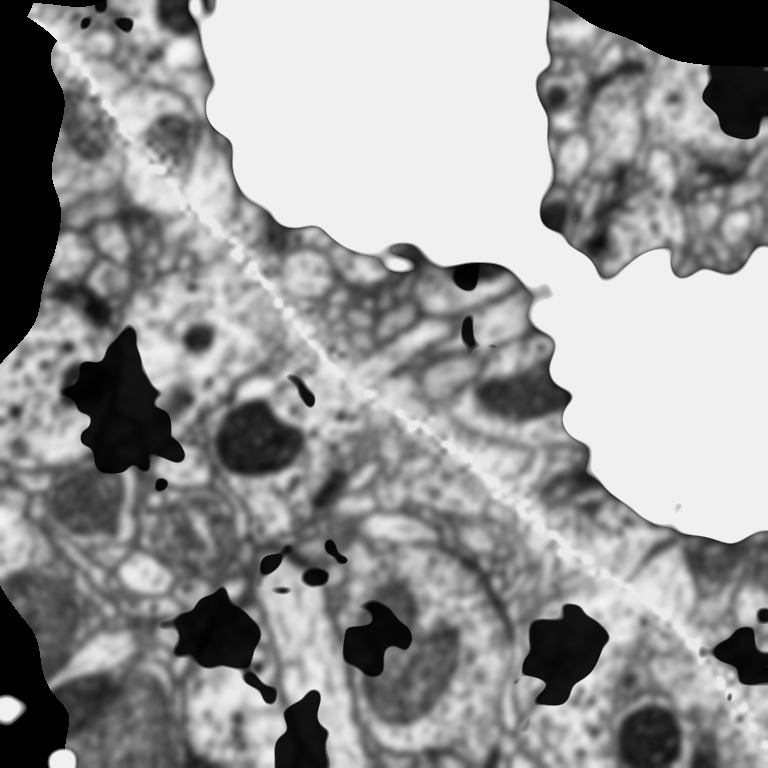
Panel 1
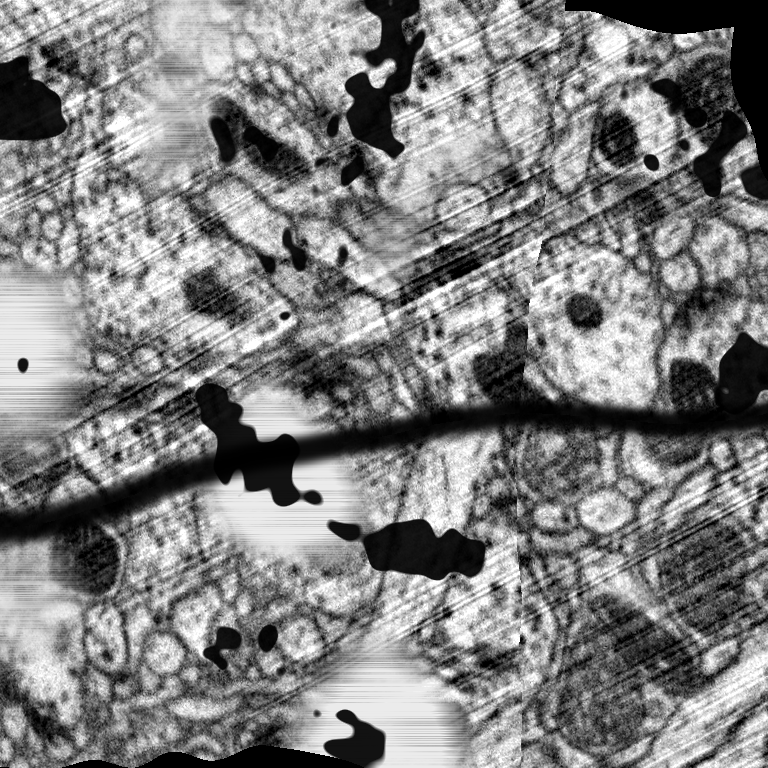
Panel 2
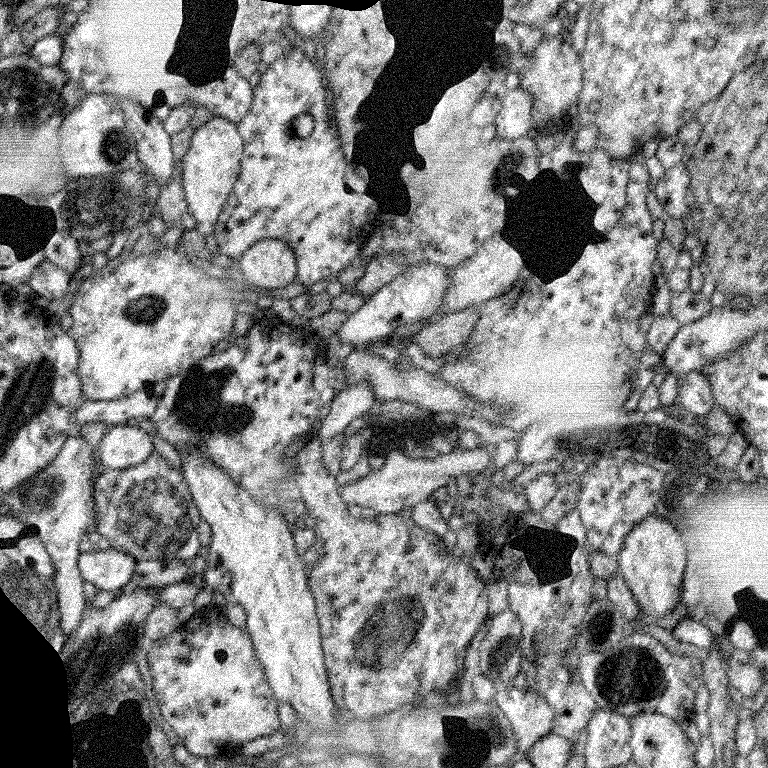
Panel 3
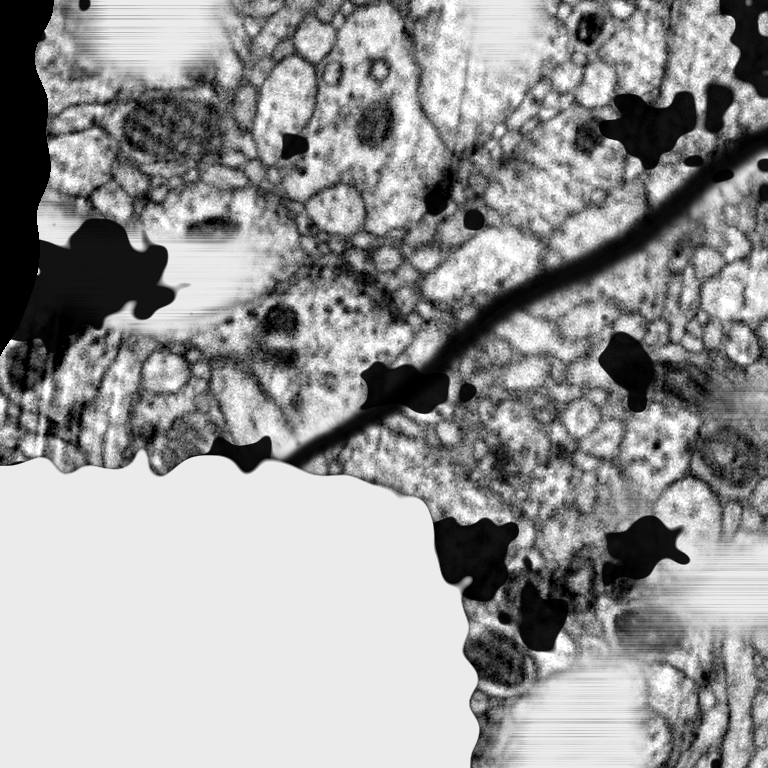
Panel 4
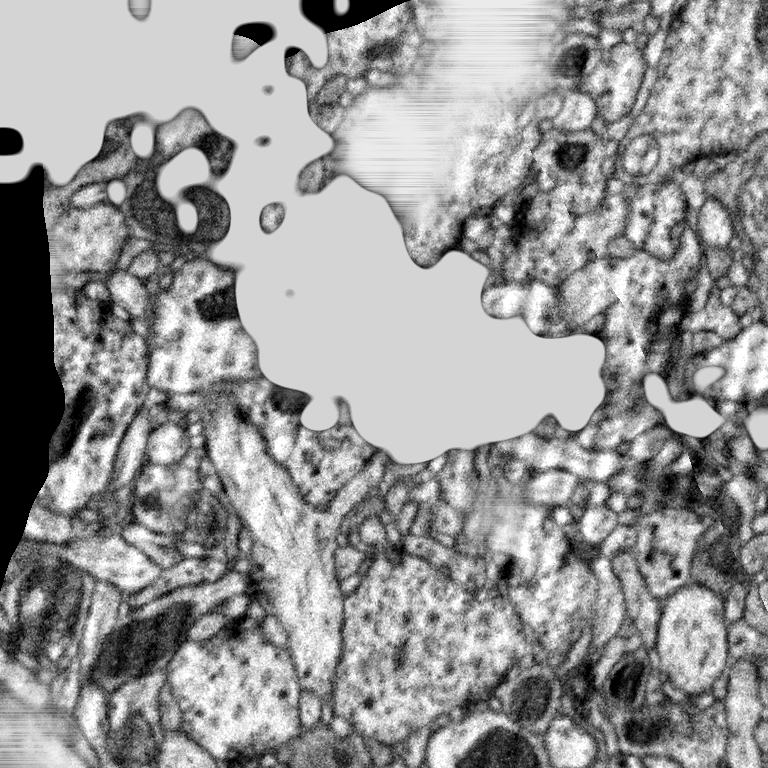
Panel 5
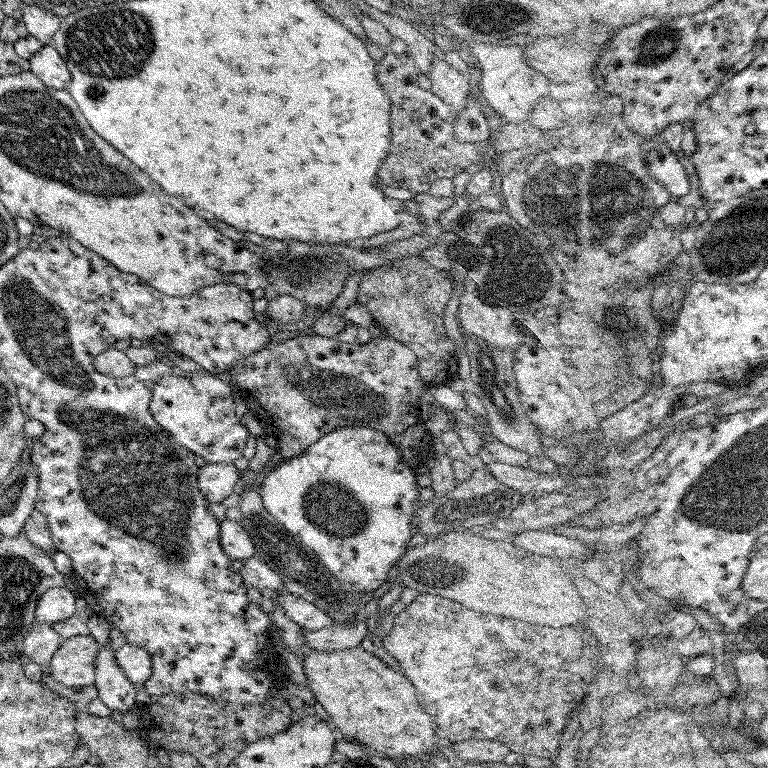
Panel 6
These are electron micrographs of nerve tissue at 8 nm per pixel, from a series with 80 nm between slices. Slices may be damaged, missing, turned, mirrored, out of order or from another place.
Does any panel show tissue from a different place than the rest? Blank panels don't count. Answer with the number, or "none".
6

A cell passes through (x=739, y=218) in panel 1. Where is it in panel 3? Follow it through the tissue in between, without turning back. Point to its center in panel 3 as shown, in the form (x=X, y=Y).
(x=672, y=191)

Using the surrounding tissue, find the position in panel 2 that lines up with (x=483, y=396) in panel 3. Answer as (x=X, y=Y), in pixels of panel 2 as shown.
(x=247, y=346)

